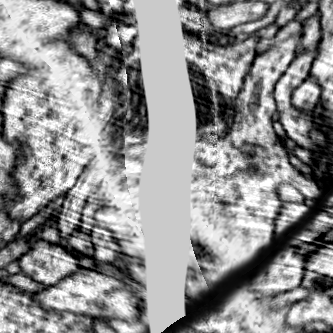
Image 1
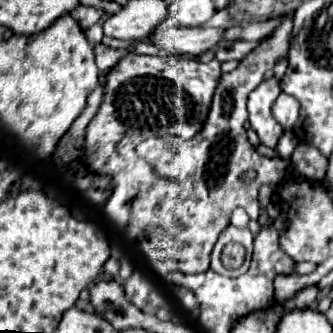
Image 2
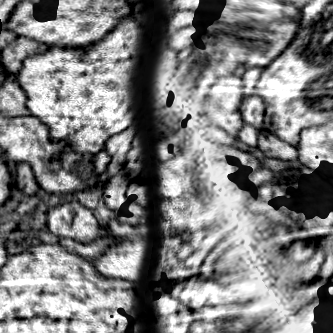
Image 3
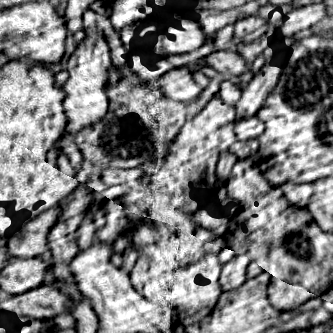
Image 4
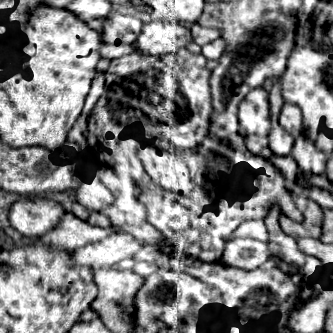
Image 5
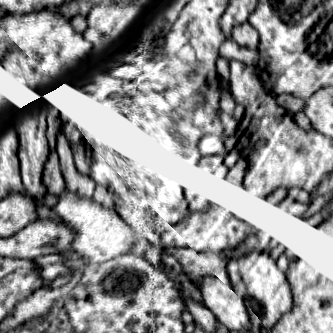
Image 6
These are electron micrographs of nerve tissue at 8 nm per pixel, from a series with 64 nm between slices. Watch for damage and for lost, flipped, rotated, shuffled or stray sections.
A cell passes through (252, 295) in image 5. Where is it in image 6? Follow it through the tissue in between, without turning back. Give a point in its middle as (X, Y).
(217, 230)

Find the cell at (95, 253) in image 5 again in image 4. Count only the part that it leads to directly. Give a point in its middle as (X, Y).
(42, 304)

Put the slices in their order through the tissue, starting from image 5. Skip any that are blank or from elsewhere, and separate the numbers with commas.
5, 3, 2, 1, 6, 4

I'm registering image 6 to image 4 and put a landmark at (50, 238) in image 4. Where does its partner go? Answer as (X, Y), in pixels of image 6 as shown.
(30, 172)

